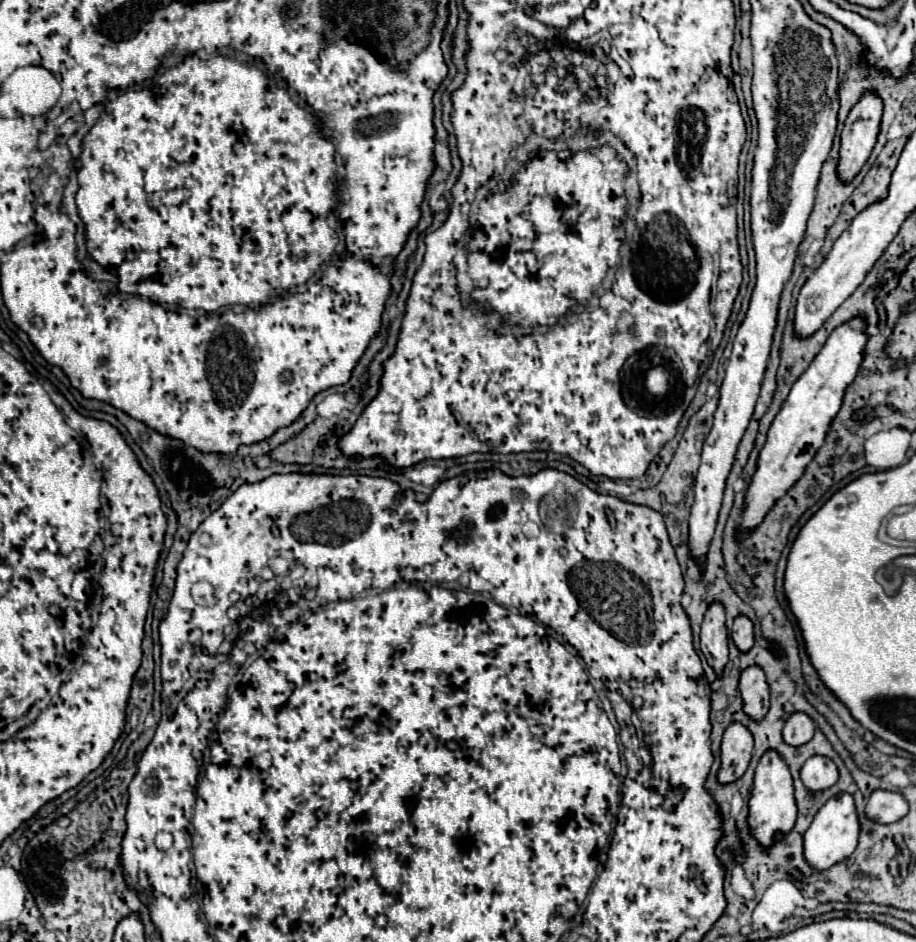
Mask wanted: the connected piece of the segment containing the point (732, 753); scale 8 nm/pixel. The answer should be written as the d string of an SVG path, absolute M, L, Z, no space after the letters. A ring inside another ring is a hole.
M732 722L724 730L724 738L722 738L722 756L720 756L722 766L718 772L718 780L726 784L740 778L750 764L752 748L754 748L752 732L744 724Z

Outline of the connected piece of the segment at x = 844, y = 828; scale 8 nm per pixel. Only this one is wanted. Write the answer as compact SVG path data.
M838 794L832 796L814 816L810 828L804 834L804 858L812 868L824 870L834 866L836 862L846 860L856 844L858 844L858 832L860 832L860 822L854 806L854 798L850 794Z

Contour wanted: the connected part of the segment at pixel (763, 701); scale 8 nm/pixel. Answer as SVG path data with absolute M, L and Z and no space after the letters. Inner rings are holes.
M748 666L740 676L740 692L744 700L744 712L754 720L760 720L768 712L768 682L760 666Z

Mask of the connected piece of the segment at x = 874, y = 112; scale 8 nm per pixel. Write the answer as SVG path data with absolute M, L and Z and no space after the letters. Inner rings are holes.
M864 94L850 110L842 130L840 160L836 168L838 180L842 184L848 184L870 158L880 128L880 116L882 100L874 94Z

